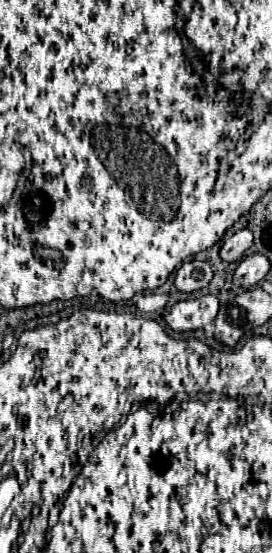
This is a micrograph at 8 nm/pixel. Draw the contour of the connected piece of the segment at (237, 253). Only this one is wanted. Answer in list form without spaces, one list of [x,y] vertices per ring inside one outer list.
[[[249,229],[237,231],[233,237],[225,239],[225,243],[221,247],[221,259],[229,261],[229,263],[239,261],[245,255],[245,251],[251,247],[251,243],[253,243],[253,233]]]

